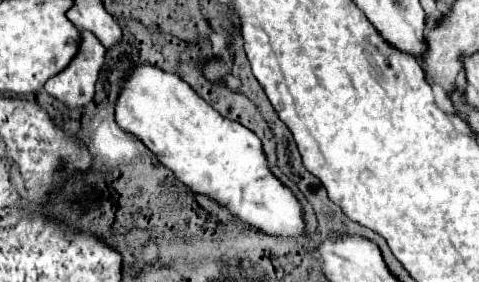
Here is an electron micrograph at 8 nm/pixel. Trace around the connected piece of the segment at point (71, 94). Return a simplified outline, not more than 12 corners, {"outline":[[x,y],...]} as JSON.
{"outline":[[84,30],[78,56],[44,90],[66,108],[94,98],[106,48]]}

